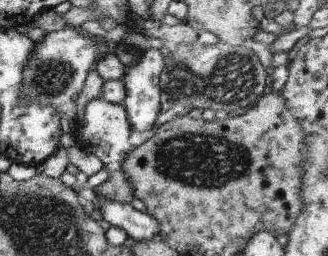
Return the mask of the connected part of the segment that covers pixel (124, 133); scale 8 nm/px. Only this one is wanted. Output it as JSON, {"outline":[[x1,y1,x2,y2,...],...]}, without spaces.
{"outline":[[100,98,92,99,87,103,83,119,80,122,77,121,76,127,71,132,75,142,97,157,103,166,125,161,127,153,132,149,128,139,130,134,131,129,123,105,108,103]]}

